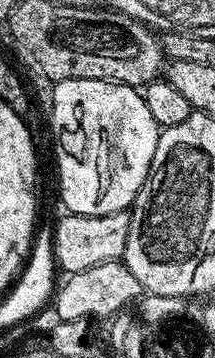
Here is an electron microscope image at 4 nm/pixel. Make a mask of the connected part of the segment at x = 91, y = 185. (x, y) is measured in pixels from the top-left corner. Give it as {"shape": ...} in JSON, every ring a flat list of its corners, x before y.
{"shape":[[63,80,56,83,52,89,53,130,57,133,58,144,61,145,57,150,57,174,61,177,61,202,65,205,64,209,70,214,82,214,83,216,107,216,120,210,128,211,149,175,151,160,155,156,157,135,159,133,159,127,155,124,151,111,147,109,144,93,132,86,124,86,118,82,108,82,107,80]]}

